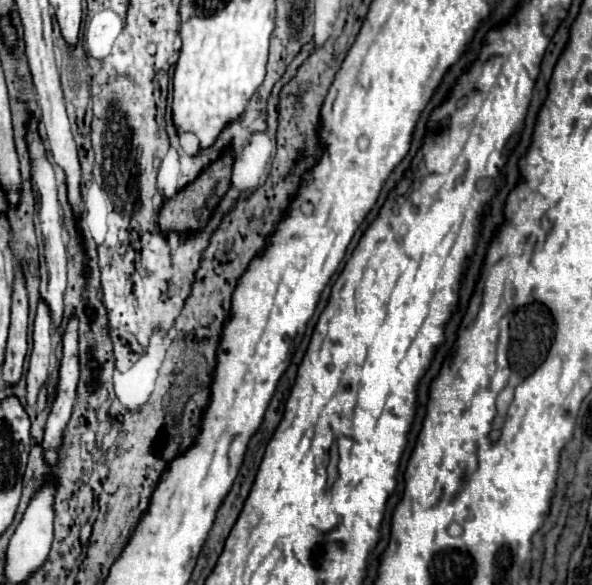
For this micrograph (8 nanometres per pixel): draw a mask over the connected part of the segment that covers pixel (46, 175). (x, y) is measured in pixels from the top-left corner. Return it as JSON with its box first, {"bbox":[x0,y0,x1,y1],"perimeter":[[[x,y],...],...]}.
{"bbox":[26,118,66,324],"perimeter":[[[30,118],[28,132],[26,132],[28,152],[30,152],[30,166],[32,166],[32,192],[36,200],[34,210],[34,226],[36,226],[36,238],[38,238],[38,250],[40,250],[40,296],[48,302],[52,320],[56,324],[62,322],[64,312],[64,290],[66,290],[66,246],[64,246],[64,228],[60,218],[60,202],[56,192],[56,180],[54,170],[48,160],[48,150],[44,146],[44,140],[38,132],[38,120]]]}

